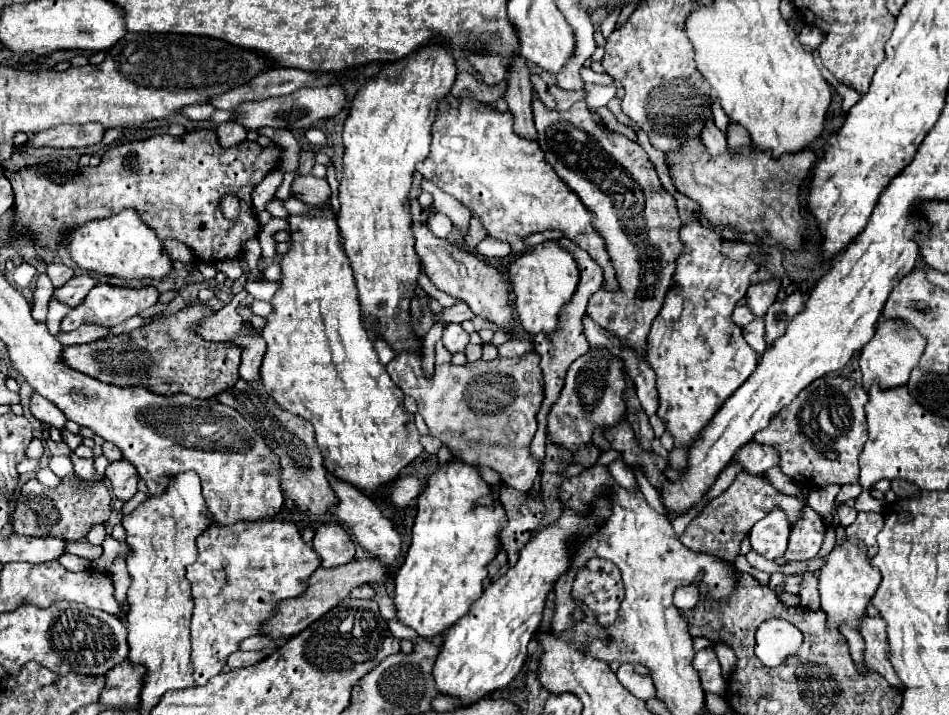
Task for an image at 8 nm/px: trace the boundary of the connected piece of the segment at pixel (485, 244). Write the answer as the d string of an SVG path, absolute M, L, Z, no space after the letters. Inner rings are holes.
M488 236L486 239L483 239L476 246L475 251L478 254L491 259L503 259L512 253L508 243L494 239L490 236Z

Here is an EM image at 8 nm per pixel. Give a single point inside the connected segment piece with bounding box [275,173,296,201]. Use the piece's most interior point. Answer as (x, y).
(284, 191)

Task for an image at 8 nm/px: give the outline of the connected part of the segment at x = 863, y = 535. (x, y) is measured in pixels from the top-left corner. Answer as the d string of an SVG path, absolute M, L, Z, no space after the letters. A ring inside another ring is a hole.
M860 515L860 519L856 523L846 527L846 535L860 537L868 547L868 557L874 557L878 553L876 535L882 529L882 525L884 525L884 515L882 515L882 519L878 515Z

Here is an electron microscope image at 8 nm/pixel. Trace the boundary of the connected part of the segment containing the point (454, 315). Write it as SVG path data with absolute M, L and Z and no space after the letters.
M458 301L454 307L444 309L442 317L444 317L444 321L448 321L448 323L462 323L464 319L474 319L476 315L470 311L470 307L468 307L464 301Z

